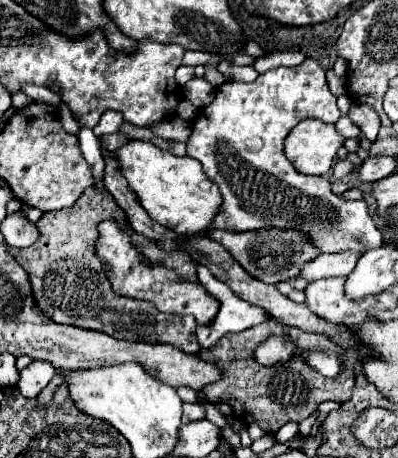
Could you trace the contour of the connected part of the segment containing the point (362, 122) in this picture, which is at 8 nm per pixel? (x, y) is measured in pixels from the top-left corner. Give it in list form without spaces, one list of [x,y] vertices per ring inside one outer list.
[[[353,103],[353,107],[349,109],[349,117],[359,127],[363,138],[375,141],[380,128],[380,120],[373,107],[363,105],[363,103]]]

